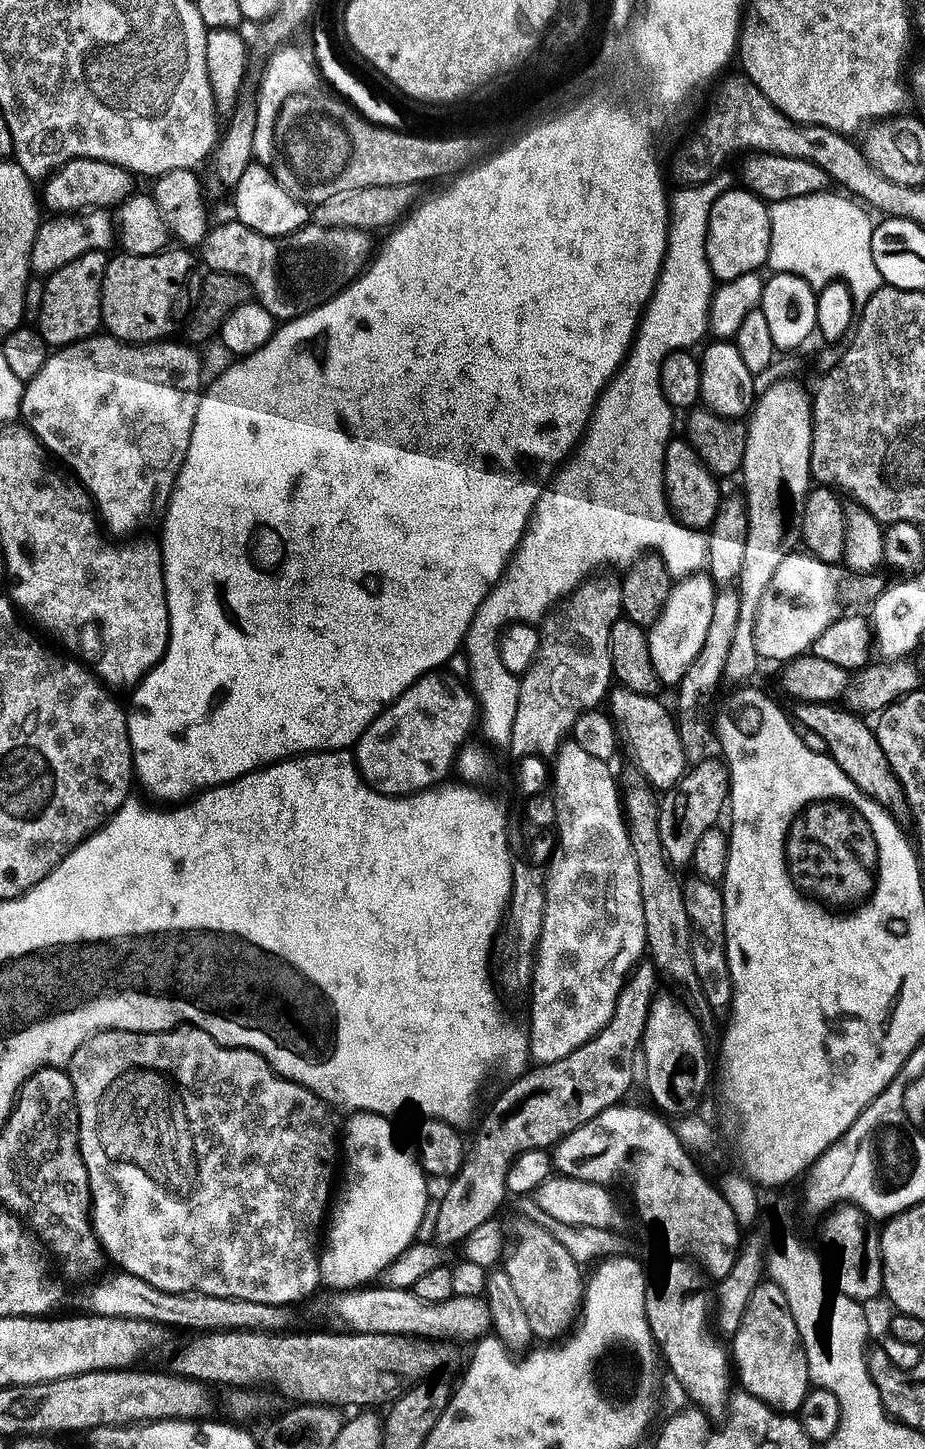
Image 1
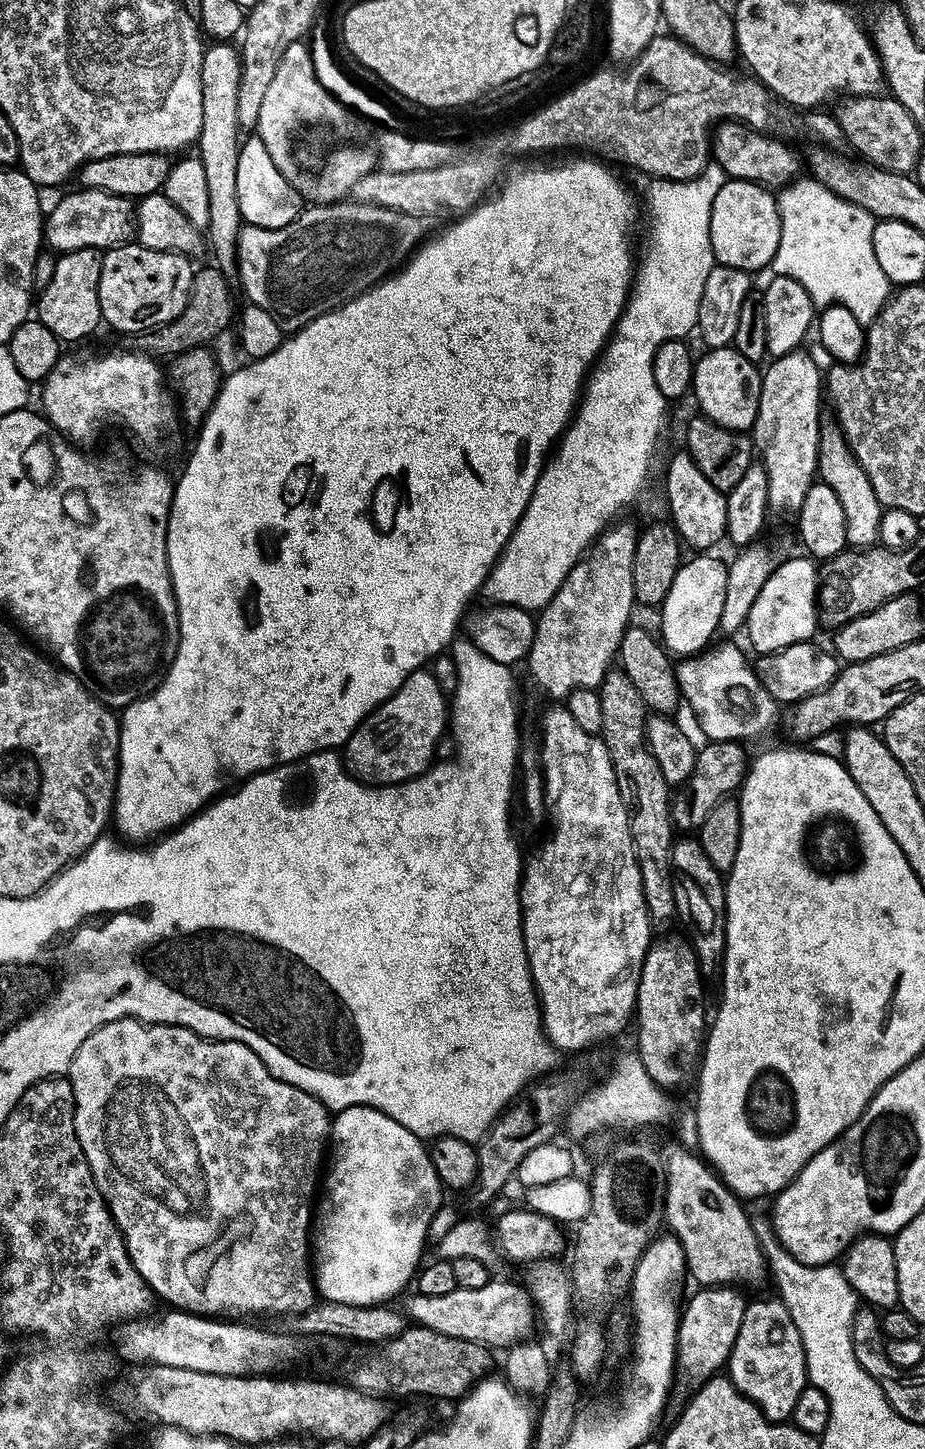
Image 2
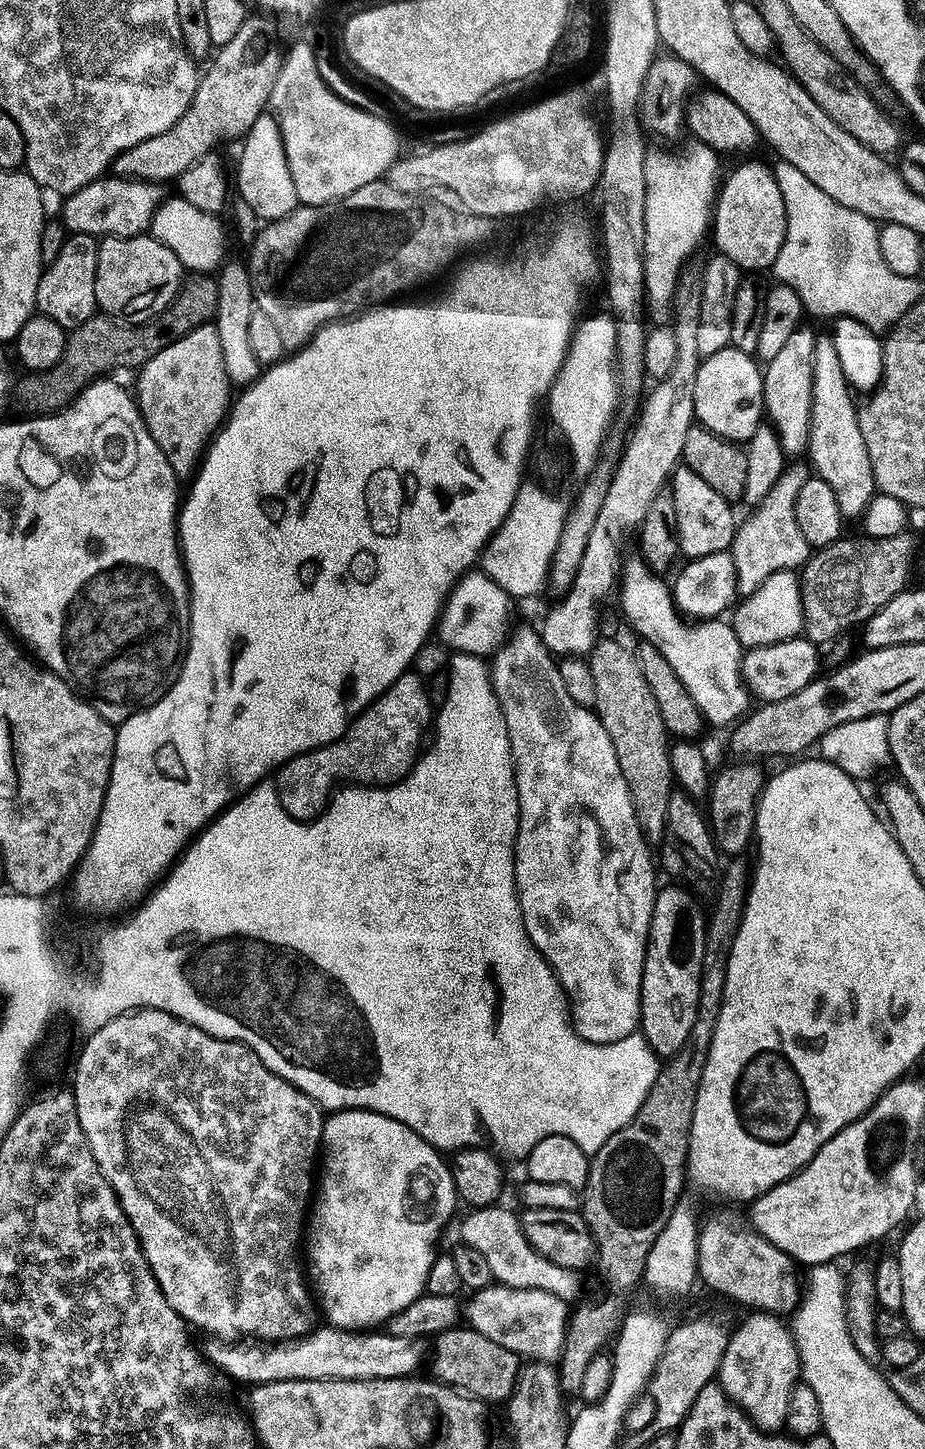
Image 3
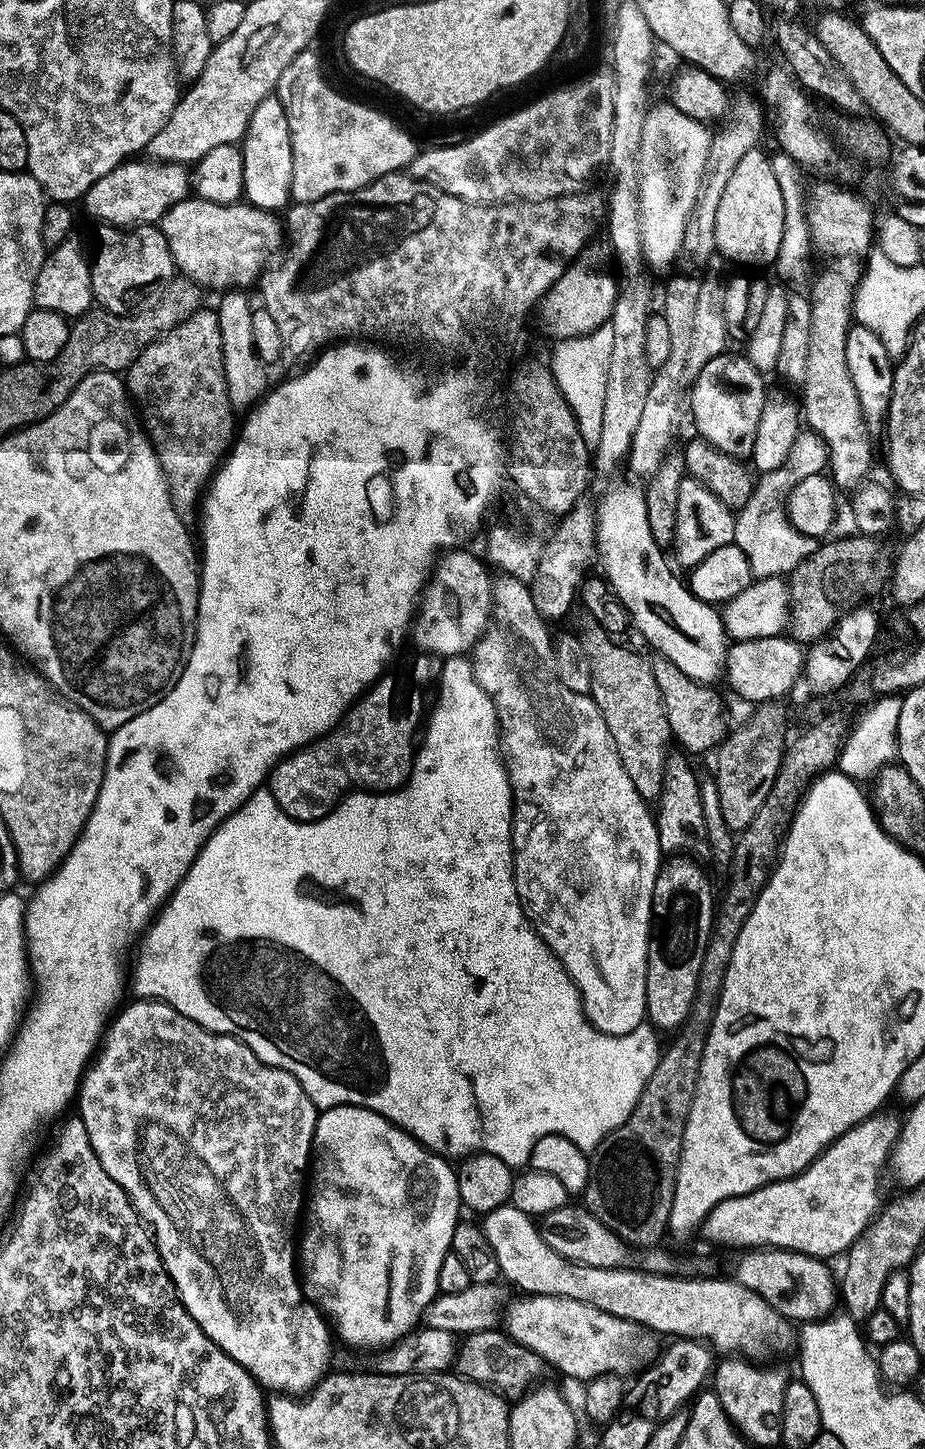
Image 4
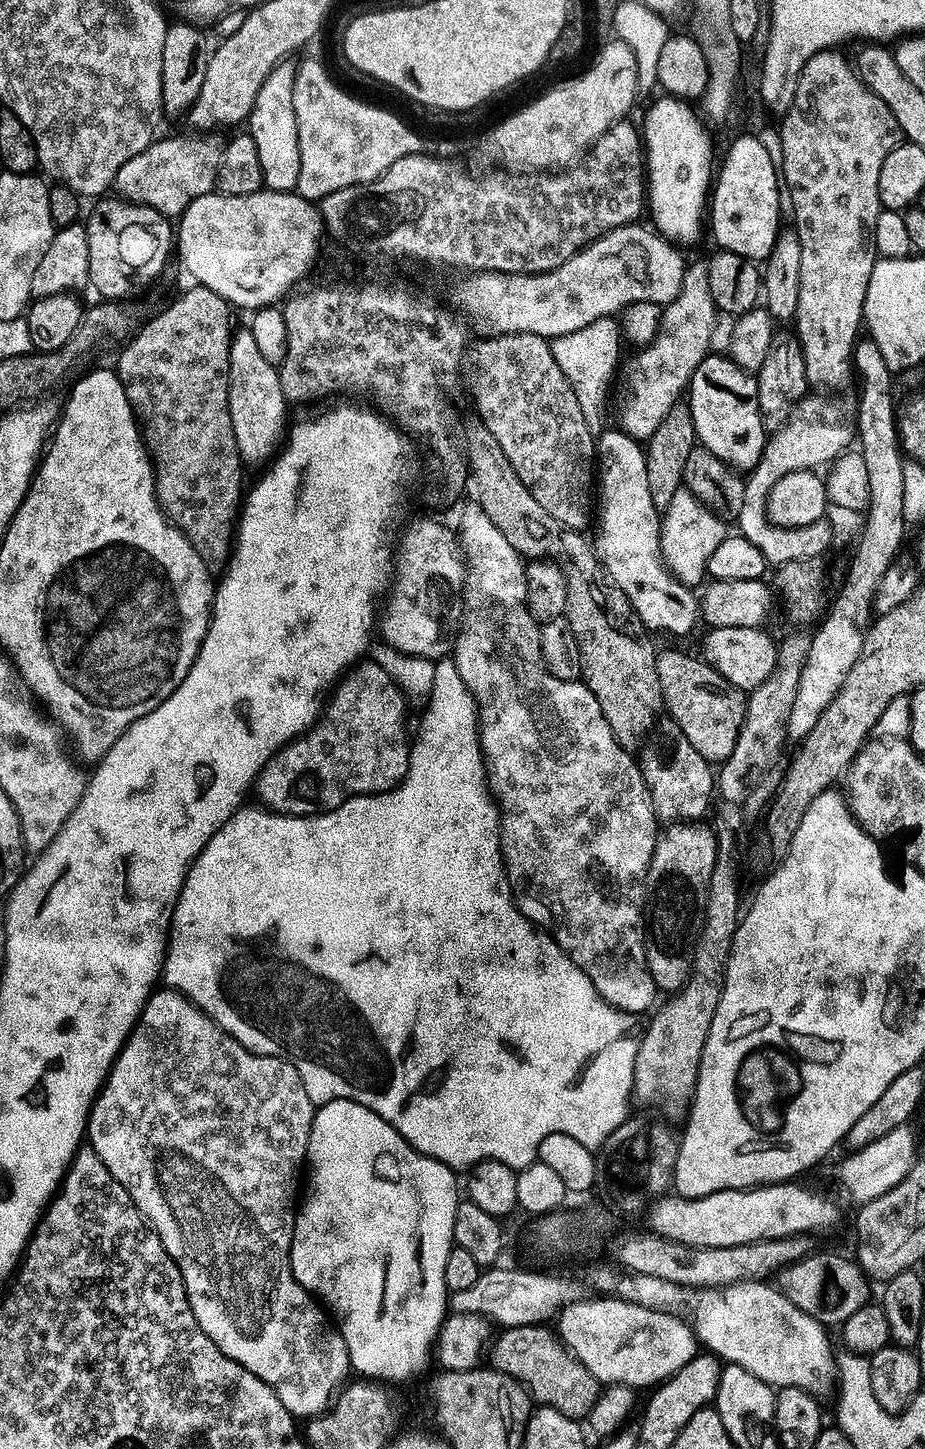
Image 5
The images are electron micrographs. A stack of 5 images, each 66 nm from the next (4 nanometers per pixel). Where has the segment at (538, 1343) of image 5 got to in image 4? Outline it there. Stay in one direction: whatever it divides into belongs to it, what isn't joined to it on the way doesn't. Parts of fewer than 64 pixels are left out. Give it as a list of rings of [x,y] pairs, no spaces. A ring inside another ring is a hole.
[[[503,1330],[476,1332],[473,1336],[467,1337],[459,1345],[454,1368],[465,1380],[483,1384],[485,1388],[501,1393],[509,1402],[519,1402],[524,1399],[545,1379],[543,1376],[546,1371],[543,1358],[531,1352],[526,1346],[511,1340],[508,1333]]]

